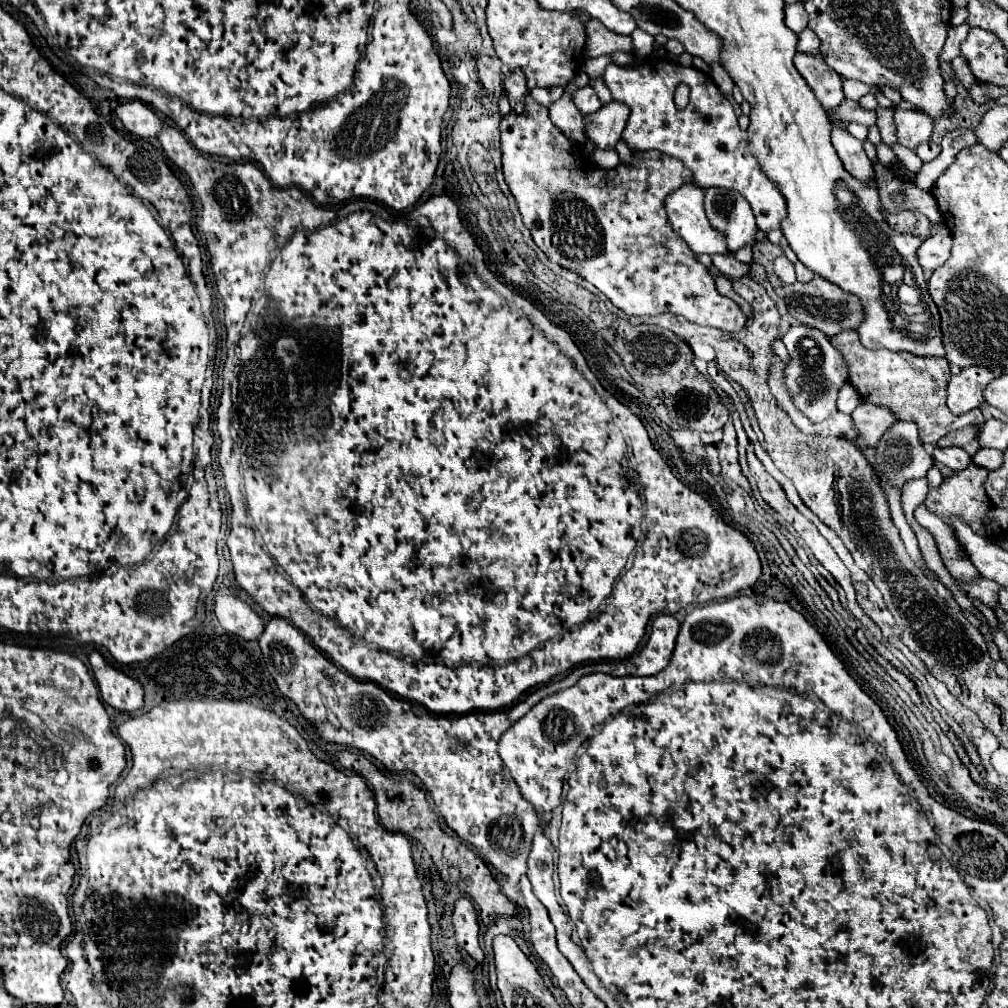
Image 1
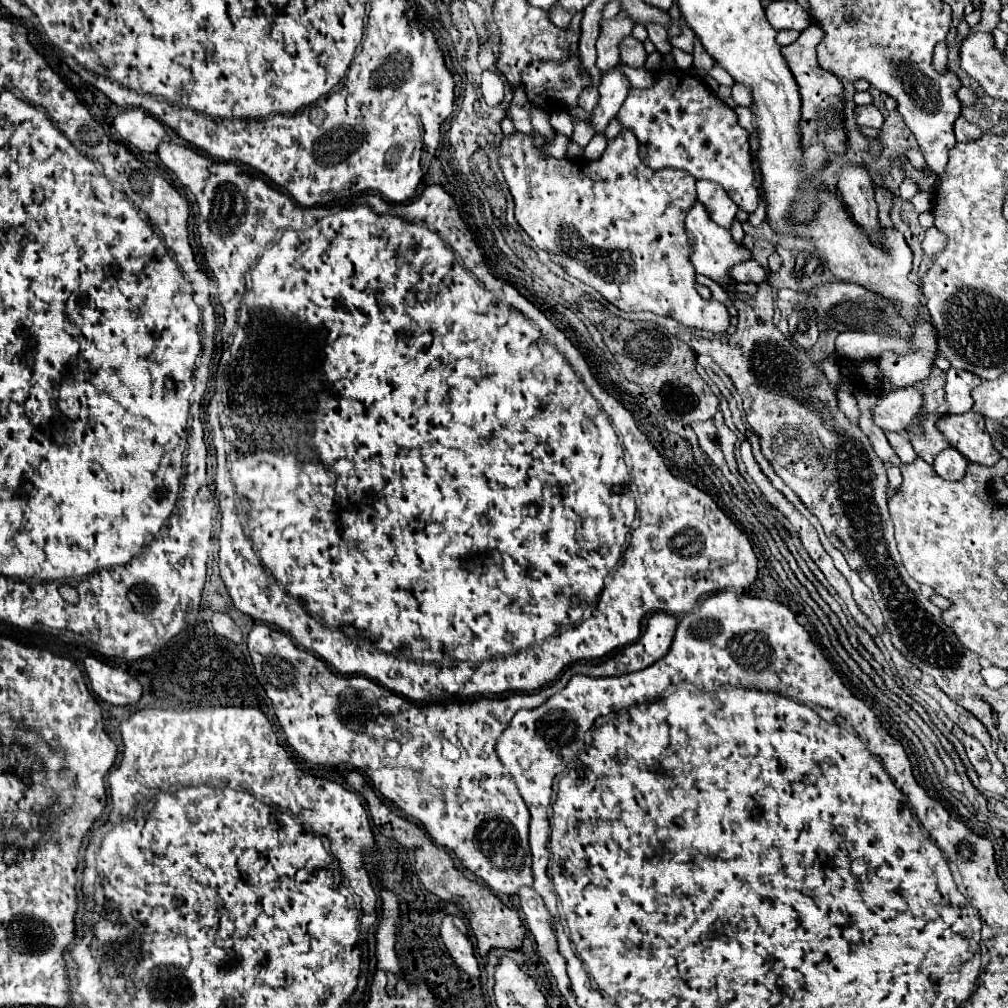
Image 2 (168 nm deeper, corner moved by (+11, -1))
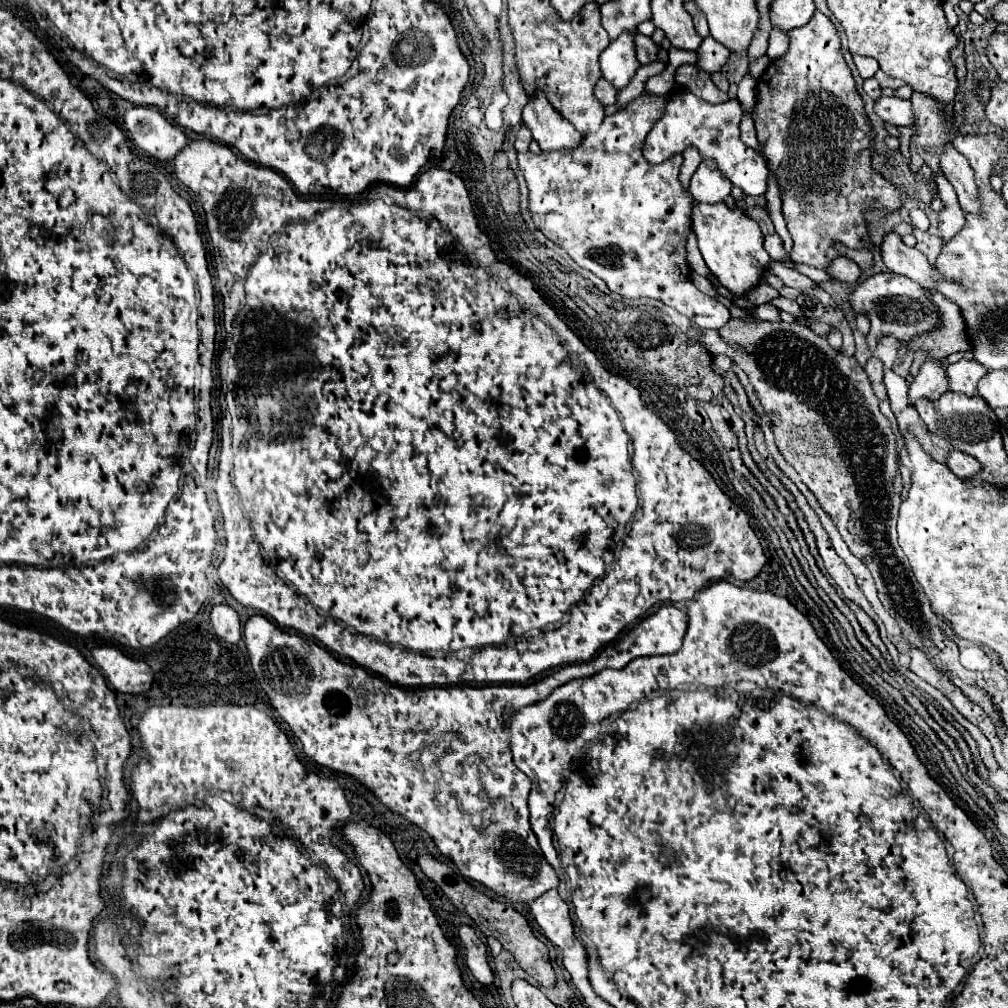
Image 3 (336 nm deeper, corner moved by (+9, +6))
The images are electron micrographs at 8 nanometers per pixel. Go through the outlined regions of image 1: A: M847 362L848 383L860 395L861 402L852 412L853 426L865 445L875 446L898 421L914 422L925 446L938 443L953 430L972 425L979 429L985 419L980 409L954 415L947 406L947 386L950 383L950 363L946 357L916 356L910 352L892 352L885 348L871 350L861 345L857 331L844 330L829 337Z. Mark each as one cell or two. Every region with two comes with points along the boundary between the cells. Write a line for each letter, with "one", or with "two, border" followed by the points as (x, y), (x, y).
A: two, border (861, 399), (864, 398), (877, 404), (885, 405), (899, 420)

